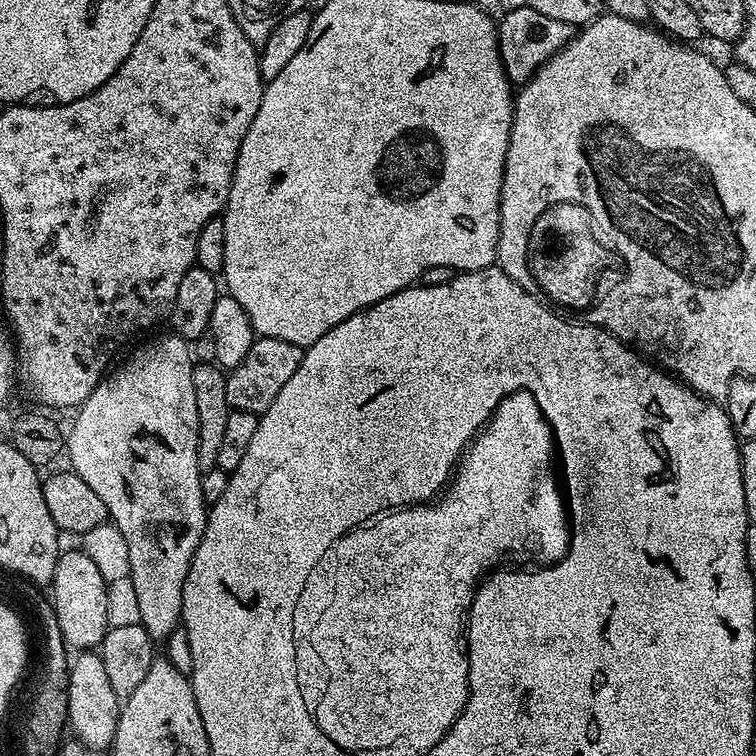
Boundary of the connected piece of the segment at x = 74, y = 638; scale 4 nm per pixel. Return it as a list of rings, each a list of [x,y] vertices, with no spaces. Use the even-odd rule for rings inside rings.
[[[83,550],[61,551],[52,575],[50,603],[56,613],[61,636],[69,649],[92,650],[103,642],[109,630],[107,590],[108,584],[102,578],[98,566],[94,566],[91,558],[86,558]]]

